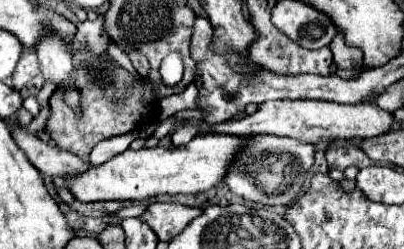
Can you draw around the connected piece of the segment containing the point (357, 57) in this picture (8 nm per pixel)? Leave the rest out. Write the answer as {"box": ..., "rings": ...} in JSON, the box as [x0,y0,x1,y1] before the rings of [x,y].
{"box":[329,32,363,68],"rings":[[[337,32],[333,42],[329,44],[333,52],[333,60],[339,68],[359,68],[363,64],[363,52],[361,48],[353,48],[345,42],[343,32]]]}

